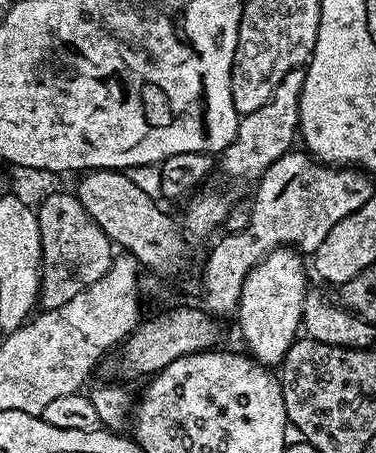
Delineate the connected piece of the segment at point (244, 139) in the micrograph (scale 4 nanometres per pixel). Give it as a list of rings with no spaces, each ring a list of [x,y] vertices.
[[[299,68],[288,72],[276,88],[272,88],[272,96],[256,112],[241,115],[238,120],[238,131],[228,144],[228,148],[220,155],[220,170],[238,182],[257,183],[258,179],[280,156],[291,153],[290,146],[299,137],[298,117],[300,116],[300,92],[304,88],[305,69]]]

